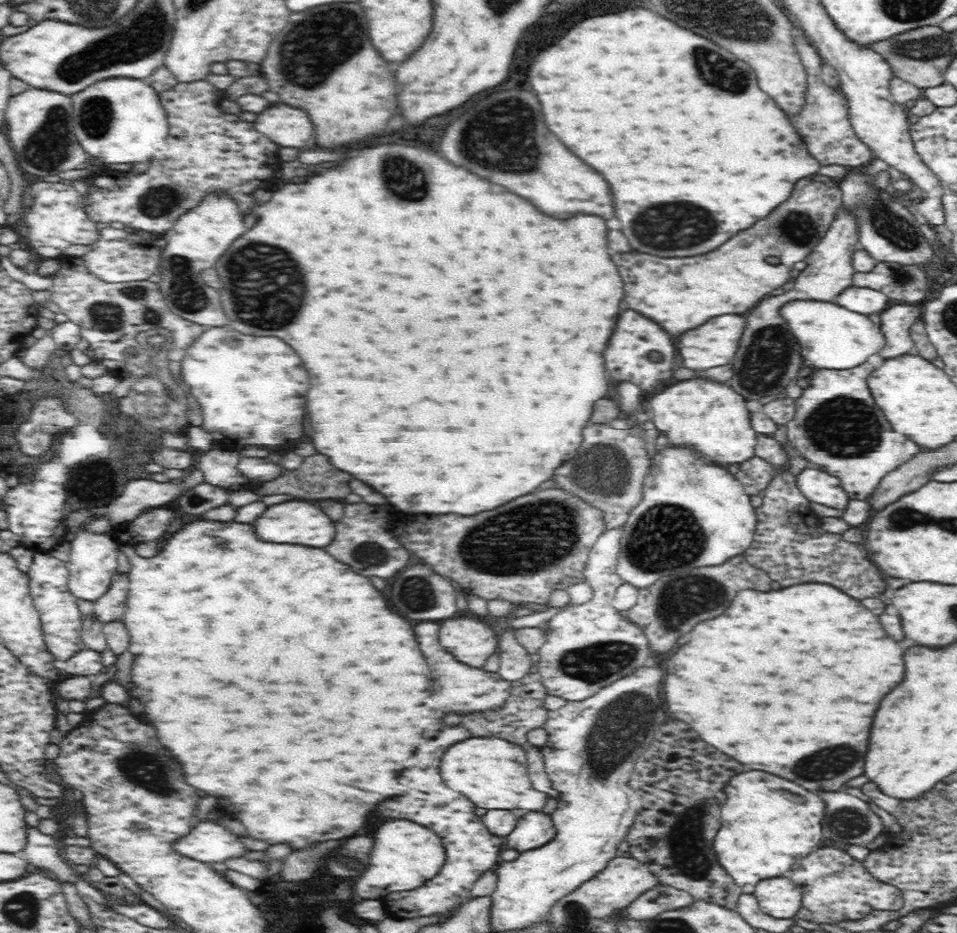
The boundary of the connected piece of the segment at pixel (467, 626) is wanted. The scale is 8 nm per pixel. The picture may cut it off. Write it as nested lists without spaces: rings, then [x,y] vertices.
[[[464,614],[460,618],[444,620],[440,626],[440,644],[450,654],[454,654],[456,660],[460,660],[470,667],[482,668],[492,654],[497,654],[498,641],[498,635],[494,632],[492,625],[488,624],[484,617],[474,614]]]

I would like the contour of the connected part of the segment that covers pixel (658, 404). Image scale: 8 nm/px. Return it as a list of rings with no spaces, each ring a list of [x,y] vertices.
[[[697,376],[690,379],[676,381],[670,387],[664,388],[654,397],[650,398],[651,413],[654,414],[654,424],[660,432],[664,432],[672,444],[694,444],[700,448],[708,458],[715,460],[718,465],[727,466],[727,464],[739,464],[745,462],[755,455],[754,446],[757,442],[757,432],[751,425],[750,410],[746,407],[747,400],[738,395],[726,382],[718,382],[711,378]]]

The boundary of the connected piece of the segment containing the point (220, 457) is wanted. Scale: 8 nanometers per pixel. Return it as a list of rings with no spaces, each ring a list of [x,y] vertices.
[[[210,450],[198,460],[198,466],[200,466],[200,470],[204,470],[206,482],[210,482],[214,486],[222,486],[222,488],[238,486],[238,490],[250,490],[250,488],[242,486],[242,478],[238,478],[238,468],[232,460],[230,450]]]

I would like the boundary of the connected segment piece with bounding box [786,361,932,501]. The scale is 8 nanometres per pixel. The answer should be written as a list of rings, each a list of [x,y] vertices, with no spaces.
[[[866,361],[846,370],[815,370],[802,396],[795,400],[794,418],[786,423],[788,440],[798,452],[839,478],[849,498],[854,500],[866,501],[886,474],[908,462],[914,454],[932,451],[906,440],[904,434],[891,428],[866,382],[875,368]]]

